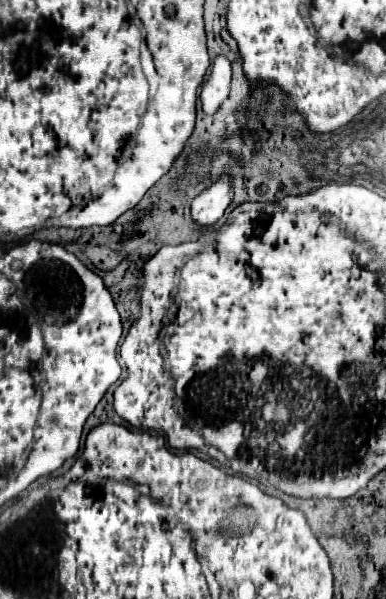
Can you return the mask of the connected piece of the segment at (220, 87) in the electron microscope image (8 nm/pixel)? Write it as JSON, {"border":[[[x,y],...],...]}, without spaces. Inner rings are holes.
{"border":[[[217,56],[211,64],[209,78],[205,80],[203,92],[201,92],[205,114],[213,116],[219,104],[229,96],[229,82],[231,82],[231,64],[225,56]]]}

